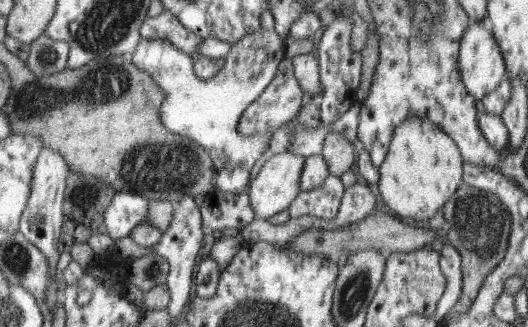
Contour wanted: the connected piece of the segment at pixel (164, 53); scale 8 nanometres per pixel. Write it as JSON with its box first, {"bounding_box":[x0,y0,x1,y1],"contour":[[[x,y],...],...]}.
{"bounding_box":[130,27,285,194],"contour":[[[263,27],[260,30],[256,30],[254,33],[248,34],[248,36],[244,36],[244,38],[240,38],[238,42],[235,42],[230,46],[230,52],[226,54],[224,59],[224,66],[222,70],[219,70],[212,78],[202,79],[194,68],[194,62],[191,55],[186,54],[184,50],[180,47],[174,46],[173,43],[164,41],[162,39],[147,39],[142,37],[142,42],[140,45],[137,45],[137,48],[134,50],[132,54],[130,54],[131,60],[134,61],[134,64],[144,72],[147,72],[151,78],[165,91],[165,102],[161,106],[161,122],[164,124],[164,128],[168,128],[170,132],[174,132],[174,134],[180,134],[180,136],[190,136],[190,140],[193,142],[198,142],[200,146],[202,146],[210,157],[213,159],[213,166],[216,168],[216,176],[215,176],[215,192],[230,192],[230,194],[238,194],[240,190],[244,190],[246,186],[250,184],[251,174],[253,171],[253,167],[257,163],[257,161],[262,157],[262,153],[264,153],[269,147],[270,138],[273,136],[274,132],[256,132],[247,138],[241,133],[239,123],[241,119],[245,115],[245,111],[249,109],[254,102],[257,102],[258,98],[261,97],[263,93],[265,93],[265,89],[268,87],[270,82],[274,80],[274,77],[277,76],[278,65],[281,64],[282,60],[285,58],[285,40],[281,35],[277,33],[276,30],[264,29]]]}

